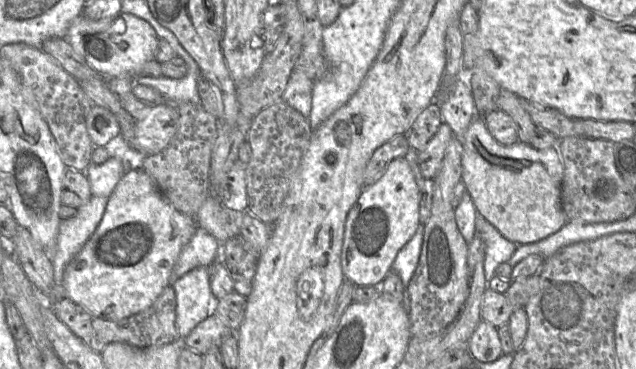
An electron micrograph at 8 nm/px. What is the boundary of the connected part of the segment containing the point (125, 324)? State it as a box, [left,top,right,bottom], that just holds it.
[53,286,177,352]

